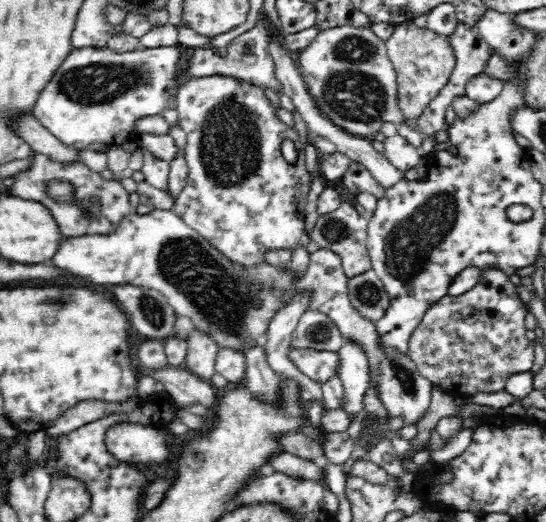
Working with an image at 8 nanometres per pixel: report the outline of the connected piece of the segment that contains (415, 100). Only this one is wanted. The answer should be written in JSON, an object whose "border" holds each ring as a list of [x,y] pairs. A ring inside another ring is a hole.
{"border":[[[412,22],[395,27],[385,45],[397,74],[398,107],[406,119],[414,120],[438,96],[454,70],[456,57],[450,38]]]}

